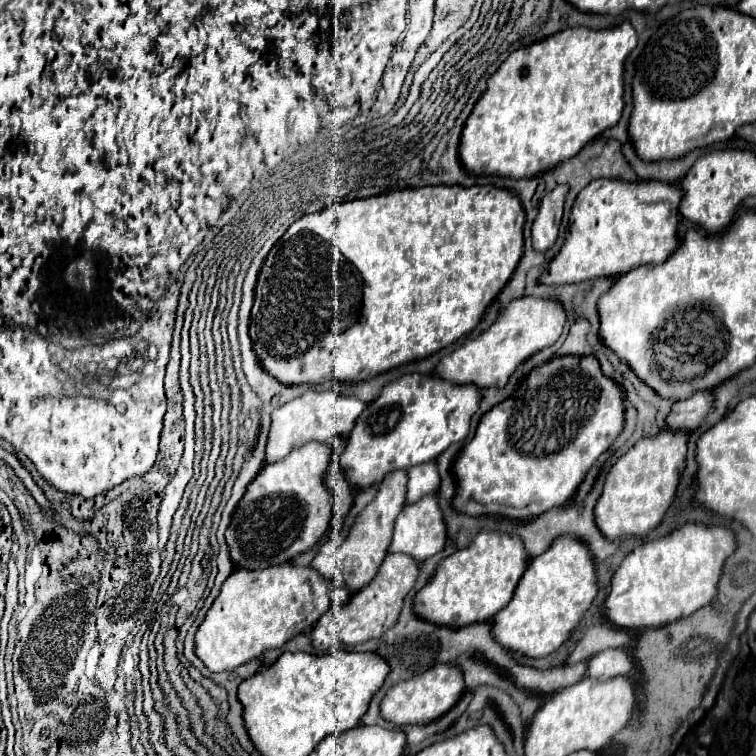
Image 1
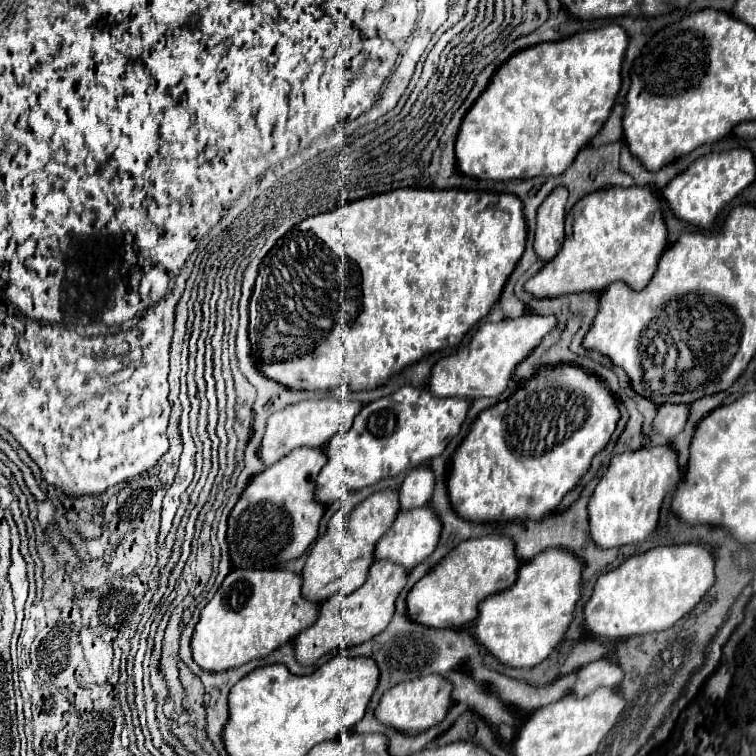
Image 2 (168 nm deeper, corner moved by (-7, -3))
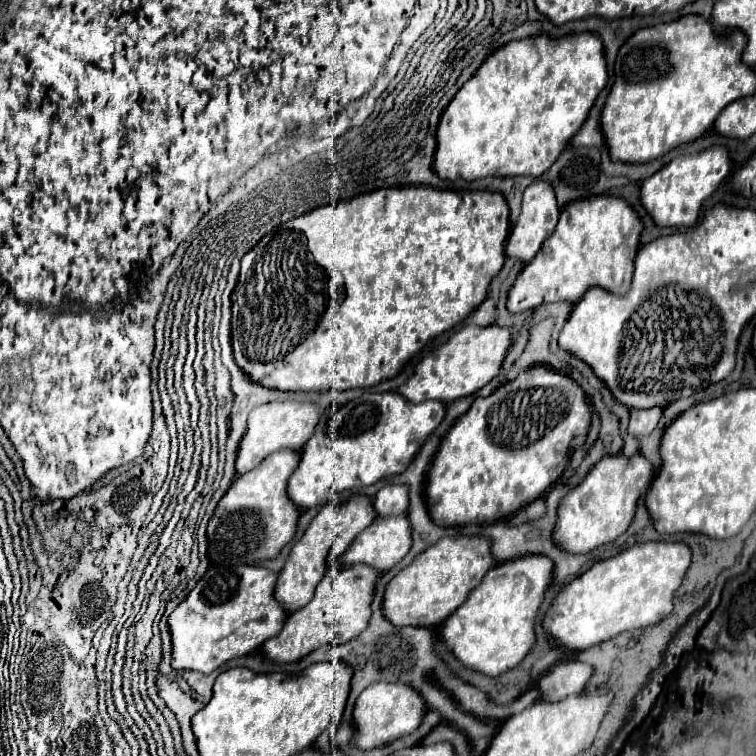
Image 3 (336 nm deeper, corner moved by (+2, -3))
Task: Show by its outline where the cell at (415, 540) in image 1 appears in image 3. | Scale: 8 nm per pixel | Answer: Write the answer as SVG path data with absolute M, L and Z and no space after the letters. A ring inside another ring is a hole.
M378 517L368 529L364 529L348 547L348 551L340 557L340 561L348 567L348 565L356 565L356 563L364 563L370 565L374 569L378 569L380 573L392 569L396 563L400 563L404 559L404 555L410 551L412 547L412 525L408 517Z

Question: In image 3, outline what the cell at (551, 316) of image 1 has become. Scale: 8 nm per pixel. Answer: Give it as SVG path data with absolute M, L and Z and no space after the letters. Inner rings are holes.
M466 325L444 345L424 357L416 365L416 373L398 389L398 393L402 393L412 403L426 399L442 399L444 403L450 403L454 399L474 395L498 375L500 365L506 357L506 349L510 349L510 329L504 329L500 325Z

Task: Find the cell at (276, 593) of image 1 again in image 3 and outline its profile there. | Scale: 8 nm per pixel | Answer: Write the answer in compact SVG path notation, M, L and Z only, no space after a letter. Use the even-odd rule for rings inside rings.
M210 565L204 579L192 589L192 593L174 609L170 615L170 633L172 633L172 665L174 669L190 669L198 673L212 673L222 663L248 655L270 637L276 637L288 617L288 611L282 603L274 599L278 575L266 567L254 565Z

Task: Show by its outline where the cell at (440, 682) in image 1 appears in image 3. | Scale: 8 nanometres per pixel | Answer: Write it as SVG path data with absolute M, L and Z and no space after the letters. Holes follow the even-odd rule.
M374 683L366 687L356 699L354 707L354 725L356 735L354 743L360 749L372 749L378 745L388 745L390 741L410 735L422 723L426 713L426 701L418 689L406 683Z

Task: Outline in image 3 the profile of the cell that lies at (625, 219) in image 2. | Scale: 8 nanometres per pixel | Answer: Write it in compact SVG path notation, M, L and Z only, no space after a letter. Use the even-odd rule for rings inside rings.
M598 195L566 205L560 211L560 221L552 237L514 281L508 293L508 309L518 313L554 301L576 303L582 299L586 289L594 285L616 295L626 293L634 275L634 257L640 249L642 231L642 219L622 197Z

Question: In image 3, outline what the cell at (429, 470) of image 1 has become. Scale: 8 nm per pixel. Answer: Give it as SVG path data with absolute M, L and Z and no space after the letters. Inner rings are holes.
M392 483L382 487L376 497L374 497L374 507L380 517L390 517L390 515L404 515L408 511L408 501L410 501L410 487L402 483Z

